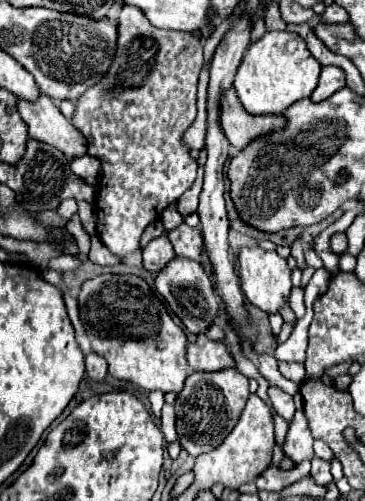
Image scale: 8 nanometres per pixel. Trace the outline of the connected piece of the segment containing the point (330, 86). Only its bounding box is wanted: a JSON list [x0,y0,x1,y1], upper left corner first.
[310,67,346,103]

